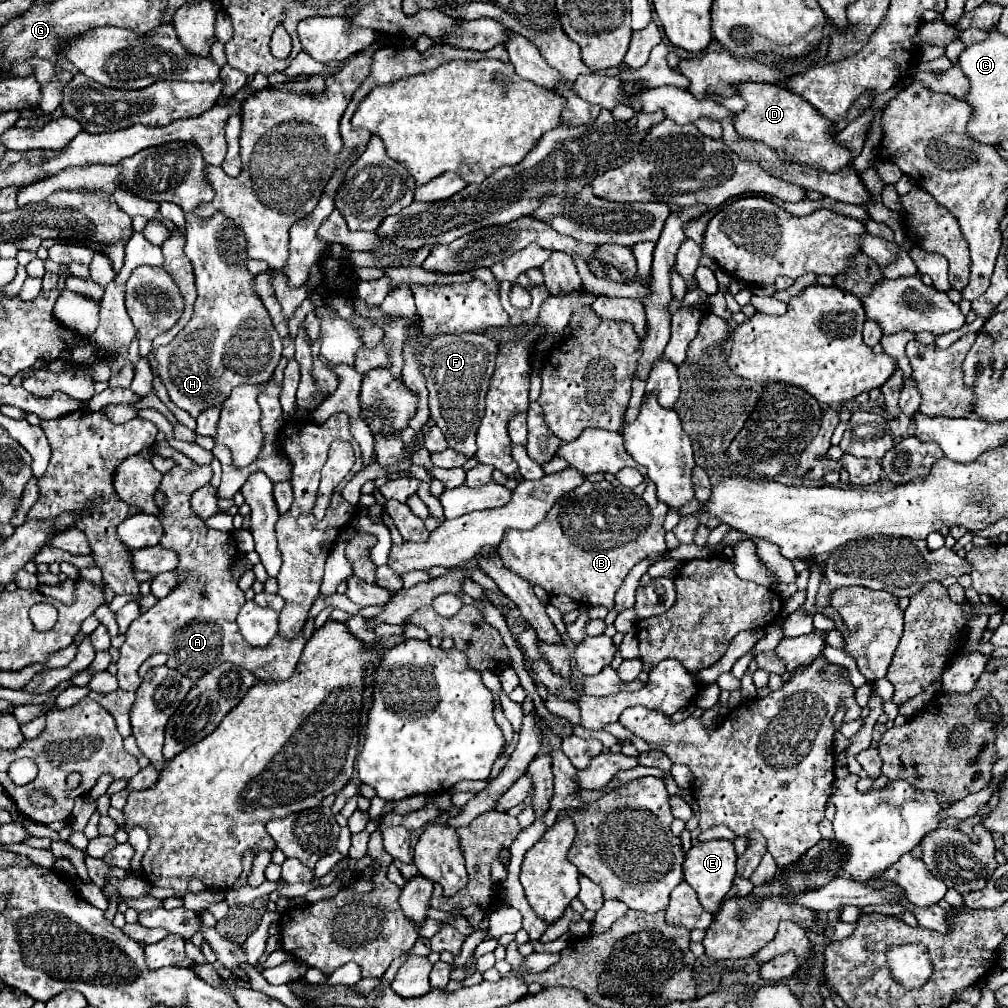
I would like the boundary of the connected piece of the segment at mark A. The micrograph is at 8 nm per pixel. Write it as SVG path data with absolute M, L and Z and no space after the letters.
M175 465L169 473L163 475L159 491L165 493L167 503L165 507L161 507L163 515L159 517L165 529L161 547L179 553L177 569L181 573L187 571L187 579L175 591L171 591L171 595L167 595L139 619L135 619L125 633L127 641L119 651L121 659L117 663L115 675L119 681L119 689L123 691L137 691L137 687L141 685L139 667L149 655L155 653L165 653L169 657L165 665L169 669L177 669L191 681L201 679L207 671L219 667L225 661L251 671L259 681L289 679L307 643L303 635L299 635L297 639L283 639L279 634L264 648L251 647L247 645L247 641L243 641L235 619L245 603L245 593L237 587L237 579L233 577L231 569L237 563L245 563L249 567L249 561L245 555L239 553L235 537L231 533L209 529L189 505L193 491L207 485L211 475L211 465L195 467L191 471Z

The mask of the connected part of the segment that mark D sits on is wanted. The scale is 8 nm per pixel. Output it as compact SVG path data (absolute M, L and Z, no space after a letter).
M737 83L735 91L745 99L745 109L739 111L735 119L735 131L741 139L759 141L771 147L785 163L801 163L825 171L837 171L849 165L849 151L833 143L833 135L829 133L833 123L801 95L769 83Z

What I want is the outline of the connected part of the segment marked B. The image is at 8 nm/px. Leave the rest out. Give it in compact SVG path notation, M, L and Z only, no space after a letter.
M583 481L571 495L563 495L555 507L547 513L547 519L527 531L507 531L503 543L499 543L499 555L507 569L527 579L531 585L541 585L549 595L567 595L583 605L603 605L613 609L615 593L621 587L627 573L645 557L661 561L665 547L665 529L663 521L667 515L667 505L659 503L655 495L655 483L647 481L647 487L641 495L627 499L619 493L609 481L589 483Z

